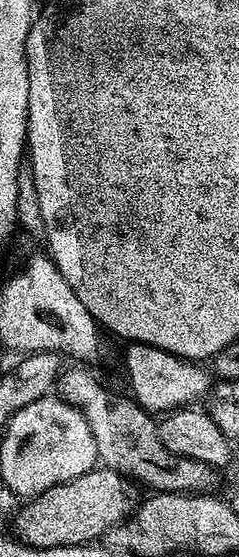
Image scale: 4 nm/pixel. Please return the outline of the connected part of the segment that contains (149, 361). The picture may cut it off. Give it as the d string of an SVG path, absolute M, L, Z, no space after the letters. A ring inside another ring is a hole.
M134 342L126 345L123 364L127 367L127 380L131 383L130 395L136 404L152 414L166 414L176 408L194 405L211 388L213 376L202 363L184 360L160 348Z

